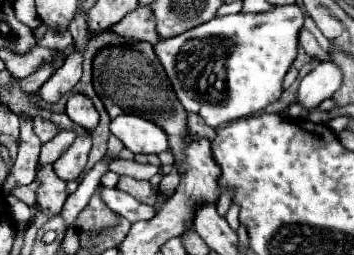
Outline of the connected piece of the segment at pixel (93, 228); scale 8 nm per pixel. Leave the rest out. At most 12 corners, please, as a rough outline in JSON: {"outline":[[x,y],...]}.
{"outline":[[93,194],[87,208],[77,216],[77,230],[99,232],[117,220]]}

